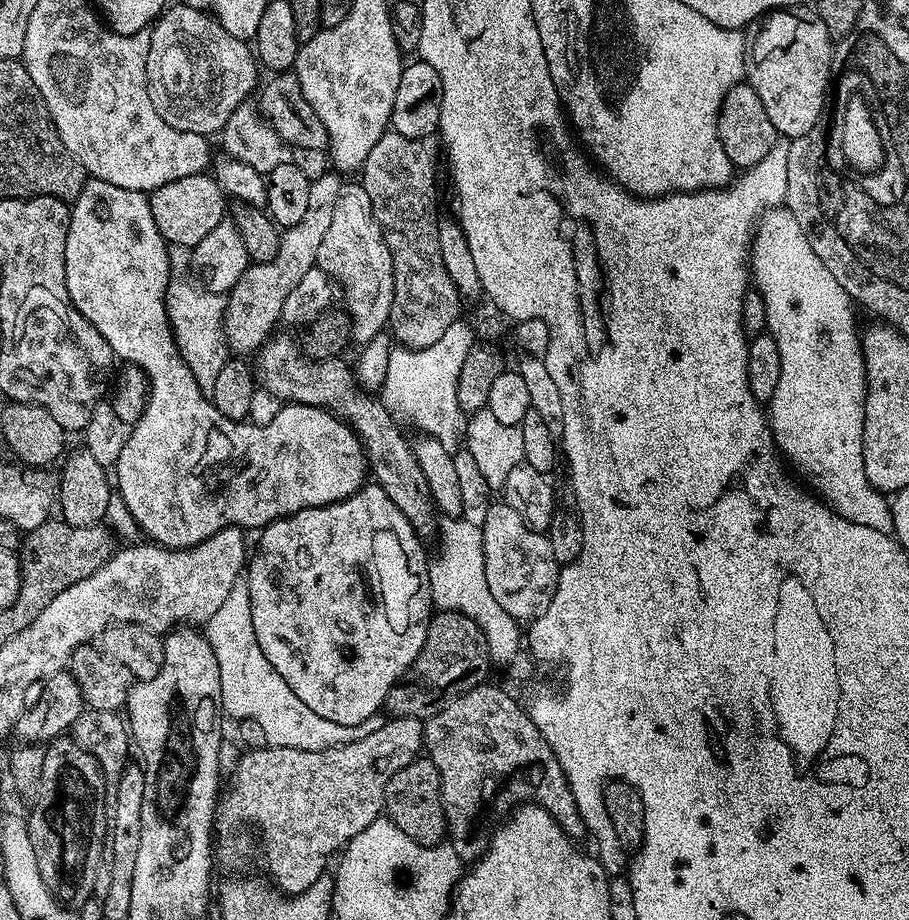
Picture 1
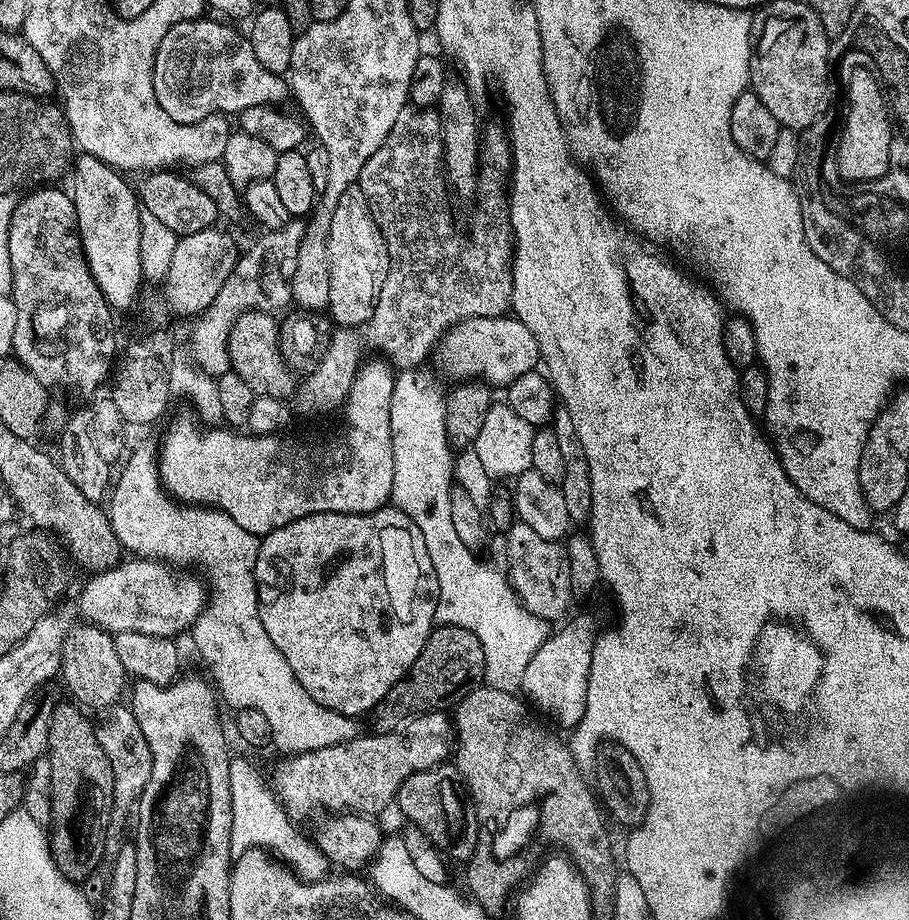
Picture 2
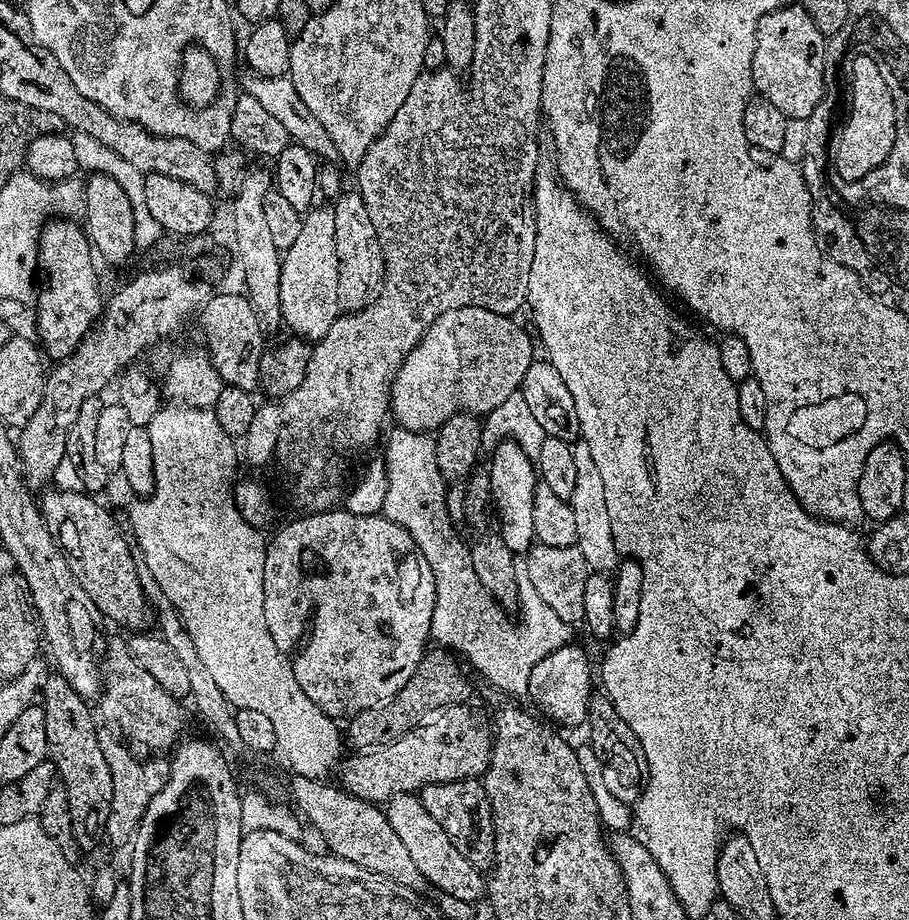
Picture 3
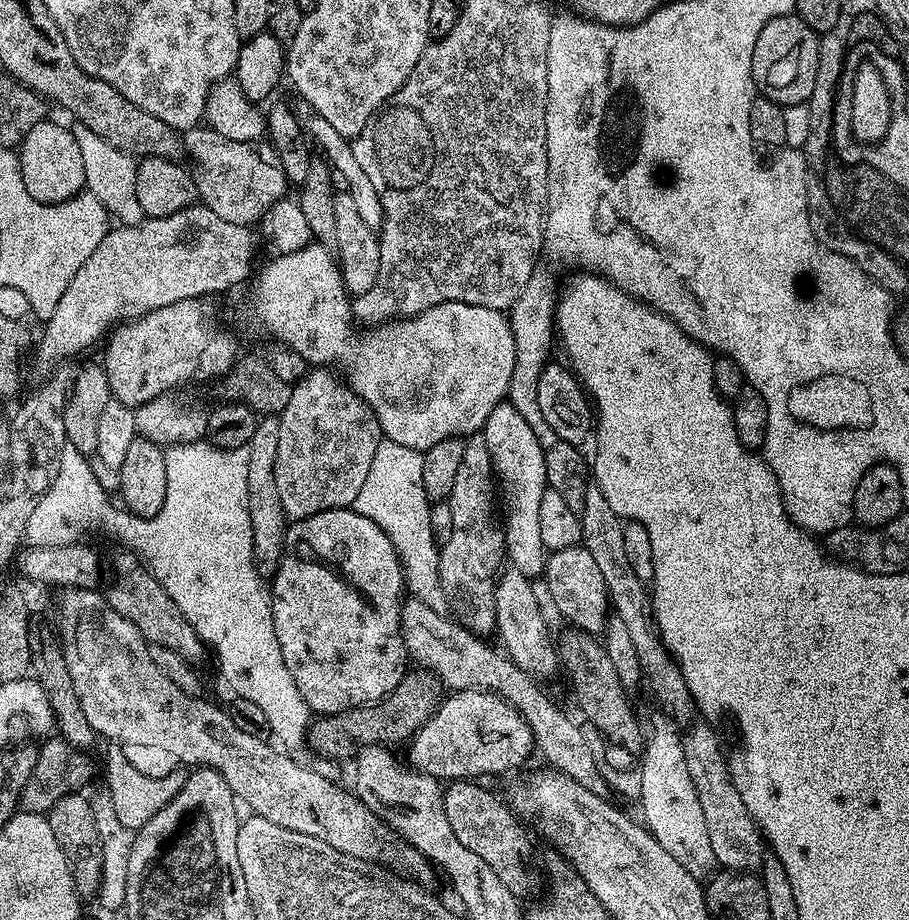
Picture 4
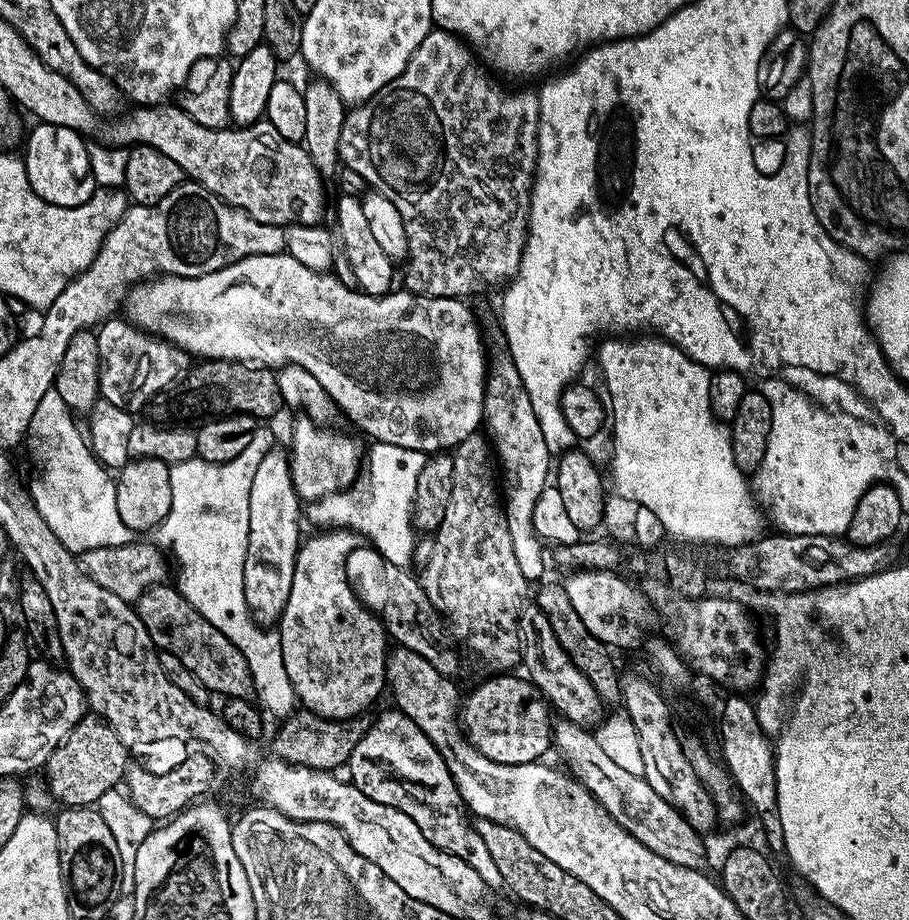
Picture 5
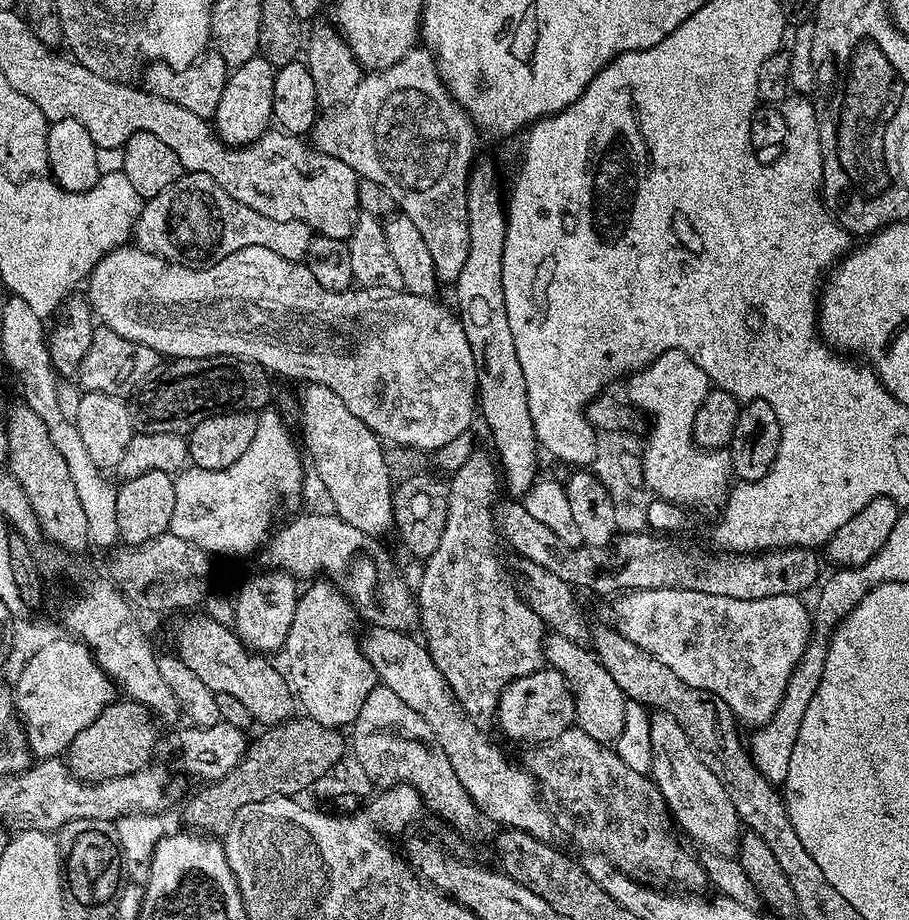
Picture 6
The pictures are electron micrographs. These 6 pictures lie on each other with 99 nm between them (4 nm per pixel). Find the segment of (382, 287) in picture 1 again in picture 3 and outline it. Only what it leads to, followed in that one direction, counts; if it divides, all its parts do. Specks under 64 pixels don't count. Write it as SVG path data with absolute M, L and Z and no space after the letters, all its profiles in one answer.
M344 190L332 204L334 210L334 238L338 246L338 302L344 312L357 312L372 303L376 293L380 291L380 283L384 281L384 259L382 246L378 242L378 234L374 230L374 222L370 222L370 214L366 214L364 199L359 191Z

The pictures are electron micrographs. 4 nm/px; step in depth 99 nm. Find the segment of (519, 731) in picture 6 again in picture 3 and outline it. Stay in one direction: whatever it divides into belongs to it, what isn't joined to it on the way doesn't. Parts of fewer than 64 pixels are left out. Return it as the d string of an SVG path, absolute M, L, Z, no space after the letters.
M467 703L438 706L438 710L422 714L422 718L416 721L415 726L410 731L402 733L397 740L391 740L389 744L380 744L376 748L353 751L353 756L348 761L345 759L338 768L342 788L360 799L386 802L389 797L403 792L419 793L427 784L483 777L485 769L488 768L488 759L492 756L494 733L489 721L483 720L474 709L468 707Z

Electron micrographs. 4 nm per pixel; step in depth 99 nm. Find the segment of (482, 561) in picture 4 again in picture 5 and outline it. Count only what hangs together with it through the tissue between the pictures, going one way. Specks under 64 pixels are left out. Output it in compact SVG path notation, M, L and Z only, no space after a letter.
M484 434L466 438L451 453L454 474L450 486L450 502L446 506L446 518L434 529L435 540L430 560L419 573L418 579L426 590L426 598L444 617L451 635L464 644L480 660L485 660L492 670L512 670L520 659L520 610L525 603L530 581L522 574L514 558L514 545L510 542L510 526L506 526L506 514L498 491L498 472L494 467L491 443Z

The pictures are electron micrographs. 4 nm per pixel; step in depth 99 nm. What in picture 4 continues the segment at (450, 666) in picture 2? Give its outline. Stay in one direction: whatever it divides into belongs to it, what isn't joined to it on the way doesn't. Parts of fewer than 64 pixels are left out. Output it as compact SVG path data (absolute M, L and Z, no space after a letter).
M427 668L409 670L393 692L375 704L364 704L333 716L313 719L308 726L307 747L313 748L317 757L343 762L348 759L351 761L359 756L362 749L375 744L396 746L399 740L411 741L416 731L431 718L445 695L444 685Z

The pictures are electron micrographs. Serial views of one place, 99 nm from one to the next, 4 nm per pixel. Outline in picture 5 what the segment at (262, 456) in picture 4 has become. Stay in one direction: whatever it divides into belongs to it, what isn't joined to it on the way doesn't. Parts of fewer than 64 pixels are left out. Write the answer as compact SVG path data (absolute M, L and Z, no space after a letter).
M274 446L251 469L250 526L244 546L242 599L258 624L272 626L286 610L290 586L294 584L294 562L300 549L302 501L292 485L292 466L287 447Z

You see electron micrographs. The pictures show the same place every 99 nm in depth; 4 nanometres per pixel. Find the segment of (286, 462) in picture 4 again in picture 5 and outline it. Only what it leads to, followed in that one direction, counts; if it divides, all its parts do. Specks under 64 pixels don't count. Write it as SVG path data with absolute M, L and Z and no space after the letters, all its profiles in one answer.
M300 414L292 424L290 463L292 485L301 501L321 500L335 492L353 487L358 468L362 466L362 448L352 436L343 436L332 428L319 428L317 421L307 414Z

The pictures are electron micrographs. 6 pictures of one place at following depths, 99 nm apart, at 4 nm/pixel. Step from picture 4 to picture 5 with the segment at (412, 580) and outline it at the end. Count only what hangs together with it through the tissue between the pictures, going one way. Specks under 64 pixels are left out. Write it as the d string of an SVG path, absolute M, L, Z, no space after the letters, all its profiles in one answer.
M382 442L381 444L373 443L371 445L372 449L367 449L366 452L366 470L368 466L368 477L364 480L364 489L361 492L356 492L357 490L345 490L343 492L335 492L334 494L330 494L326 498L322 498L321 500L313 500L311 503L307 505L306 508L306 520L308 520L312 524L320 524L321 529L330 530L333 528L349 528L352 532L357 532L359 535L368 543L373 544L375 555L380 556L386 562L390 562L394 566L398 566L399 568L411 569L413 567L412 563L412 555L414 554L414 546L418 539L417 529L412 526L412 503L414 502L414 486L418 486L418 474L422 470L422 466L426 466L426 462L428 461L428 456L423 452L419 452L418 450L406 450L406 446L390 446L390 442Z

